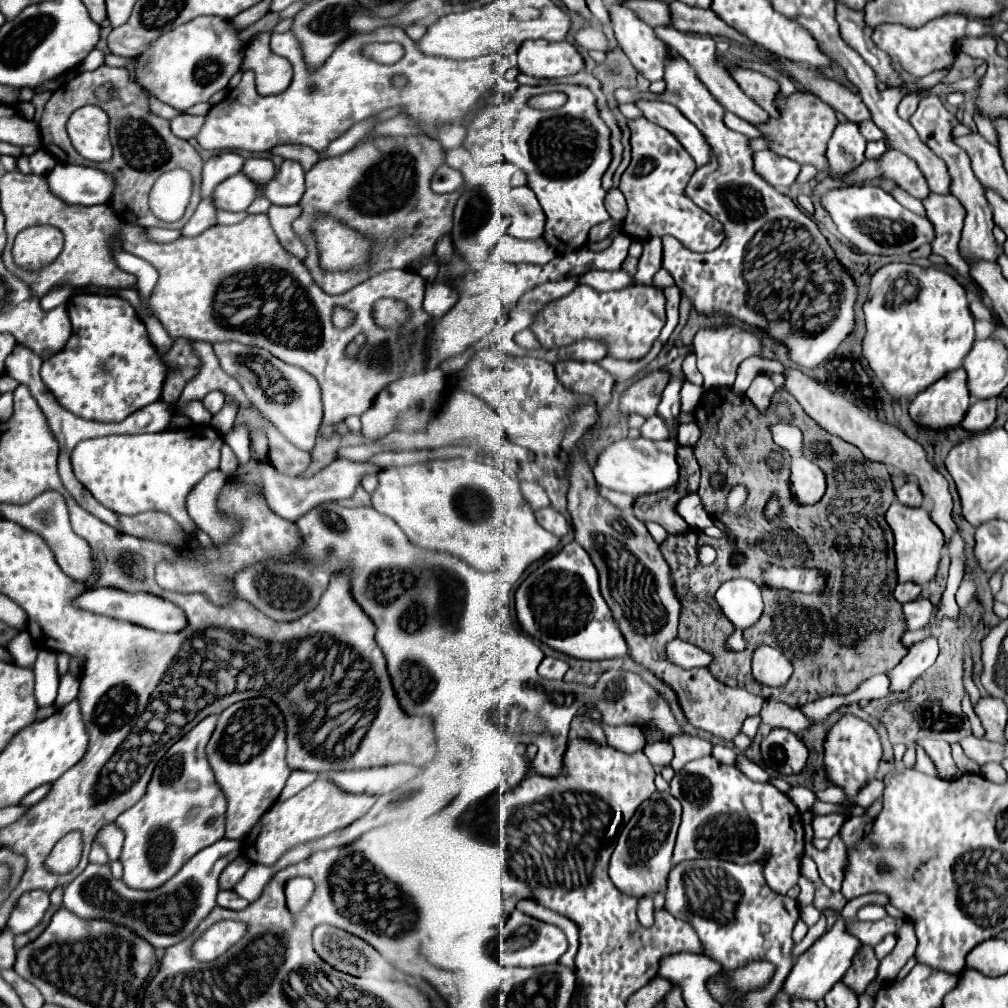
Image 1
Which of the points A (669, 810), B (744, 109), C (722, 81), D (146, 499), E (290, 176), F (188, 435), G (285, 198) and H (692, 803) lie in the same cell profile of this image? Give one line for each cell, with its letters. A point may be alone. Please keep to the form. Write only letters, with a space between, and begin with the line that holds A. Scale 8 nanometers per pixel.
A
B C
D F
E G
H

